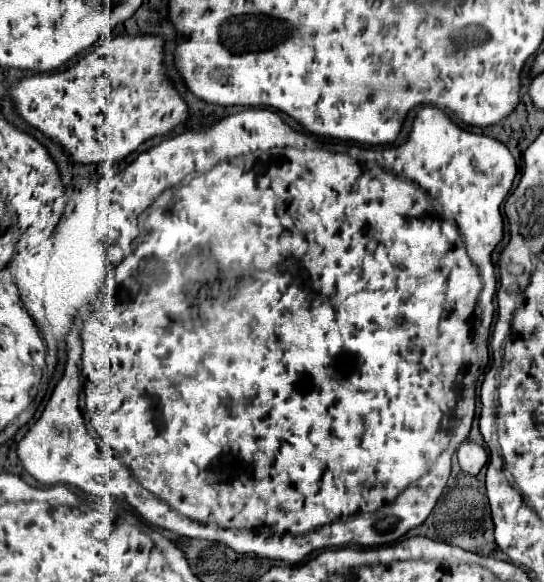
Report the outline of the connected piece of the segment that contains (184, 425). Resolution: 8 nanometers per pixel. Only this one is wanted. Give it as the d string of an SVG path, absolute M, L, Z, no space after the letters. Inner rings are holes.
M425 106L417 112L413 130L403 144L387 146L381 150L357 148L357 158L365 158L365 162L353 158L347 150L337 152L337 144L315 142L302 129L297 128L287 126L271 110L243 110L225 116L207 130L185 130L179 136L167 138L157 146L141 152L119 174L103 178L99 182L97 224L103 232L103 238L107 238L111 244L123 246L127 246L129 242L133 244L129 252L125 252L127 254L123 262L119 266L109 268L103 288L95 298L95 302L91 304L91 314L83 324L81 338L77 330L69 332L67 348L69 354L73 356L69 356L67 360L65 374L57 382L39 420L29 428L29 432L21 440L21 446L17 446L17 454L21 454L23 468L31 476L49 474L49 478L53 478L53 474L61 474L61 478L53 478L53 486L55 484L75 486L93 496L105 496L107 492L123 492L125 500L147 522L159 528L171 530L173 534L187 538L221 540L237 552L261 554L263 558L285 560L291 564L303 562L305 558L309 558L309 554L325 548L391 544L427 520L427 516L431 514L431 510L435 508L439 496L447 486L451 474L451 456L459 448L459 444L469 436L469 428L475 416L475 388L479 376L483 374L481 348L489 346L489 328L495 310L493 296L497 290L497 278L491 256L497 244L503 240L501 202L511 190L511 184L517 174L517 164L505 144L501 144L491 136L463 130L441 108L433 106ZM205 166L213 168L209 170ZM187 266L197 266L197 278L185 278ZM81 340L83 340L81 362L85 376L85 406L91 416L91 426L113 448L113 452L119 454L119 458L125 464L115 456L105 456L85 430L83 414L79 410L83 383L81 370L77 366L77 356L81 354ZM141 374L145 378L137 380L135 376Z

